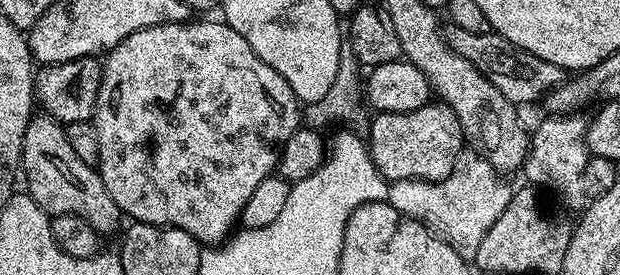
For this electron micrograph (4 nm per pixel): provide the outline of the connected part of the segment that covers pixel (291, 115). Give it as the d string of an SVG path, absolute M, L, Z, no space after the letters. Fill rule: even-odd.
M192 19L182 25L169 24L157 27L145 27L145 31L137 31L129 35L111 52L106 54L103 61L103 78L101 79L101 91L97 95L97 107L93 124L97 131L97 139L101 142L101 159L97 166L99 177L105 183L105 191L117 203L120 214L131 216L132 222L140 221L150 225L168 225L181 231L189 231L204 246L215 247L226 242L232 236L237 222L242 218L245 203L249 203L249 195L257 191L261 179L272 176L279 164L279 150L301 125L301 102L295 96L293 87L233 27L229 27L226 21L198 21Z

